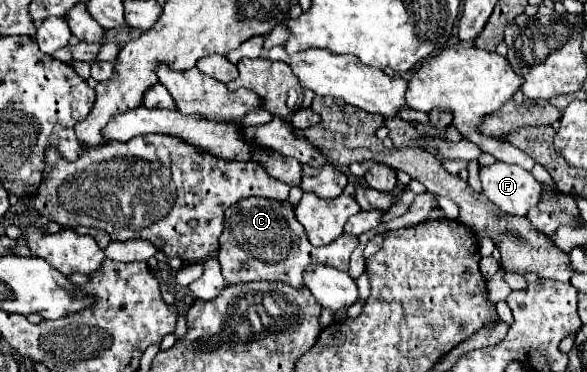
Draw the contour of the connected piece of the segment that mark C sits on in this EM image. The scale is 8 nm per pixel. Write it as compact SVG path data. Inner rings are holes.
M245 198L241 204L225 210L225 228L219 238L217 260L227 284L269 280L303 288L303 272L309 266L327 264L337 270L349 270L349 256L359 246L359 238L345 234L328 245L315 247L305 238L305 228L297 222L293 210L293 204L287 200L275 202L269 198Z

